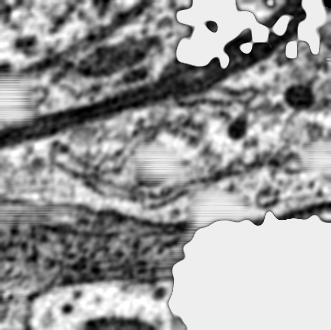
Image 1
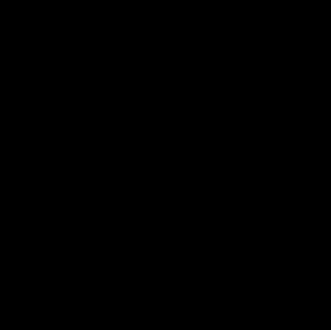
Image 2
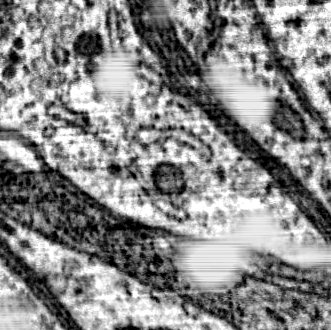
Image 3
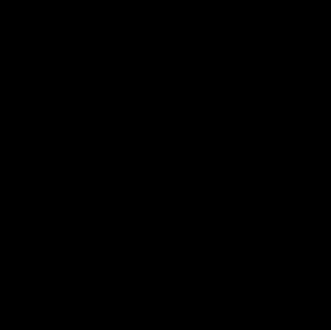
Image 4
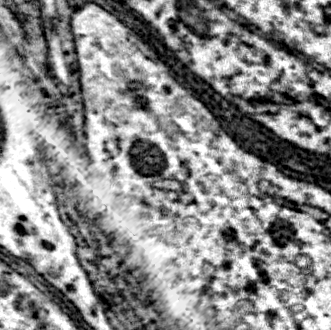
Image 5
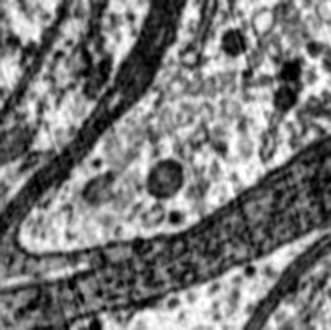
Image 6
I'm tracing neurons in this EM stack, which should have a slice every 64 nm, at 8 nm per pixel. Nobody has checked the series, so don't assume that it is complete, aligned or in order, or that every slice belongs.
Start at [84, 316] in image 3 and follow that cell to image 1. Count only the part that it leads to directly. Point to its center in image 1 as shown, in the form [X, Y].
[119, 326]

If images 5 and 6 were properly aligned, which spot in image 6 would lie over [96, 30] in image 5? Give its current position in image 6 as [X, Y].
[38, 233]

